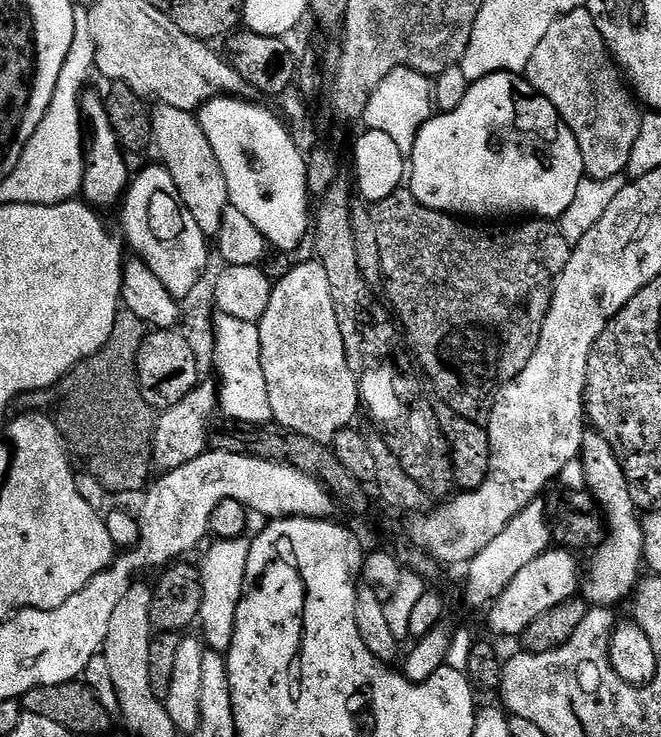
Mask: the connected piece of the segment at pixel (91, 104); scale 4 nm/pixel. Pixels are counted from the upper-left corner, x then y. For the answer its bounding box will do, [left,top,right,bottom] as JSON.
[80,95,130,210]

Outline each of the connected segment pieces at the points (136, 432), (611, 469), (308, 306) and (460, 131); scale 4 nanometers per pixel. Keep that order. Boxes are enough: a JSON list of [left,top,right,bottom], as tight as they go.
[[14,310,158,493],[579,430,645,606],[258,258,361,445],[410,72,585,222]]

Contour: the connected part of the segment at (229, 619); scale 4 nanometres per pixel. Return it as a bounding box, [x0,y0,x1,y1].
[199,538,251,654]

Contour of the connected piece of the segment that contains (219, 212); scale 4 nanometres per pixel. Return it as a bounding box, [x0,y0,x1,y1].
[150,104,230,238]

